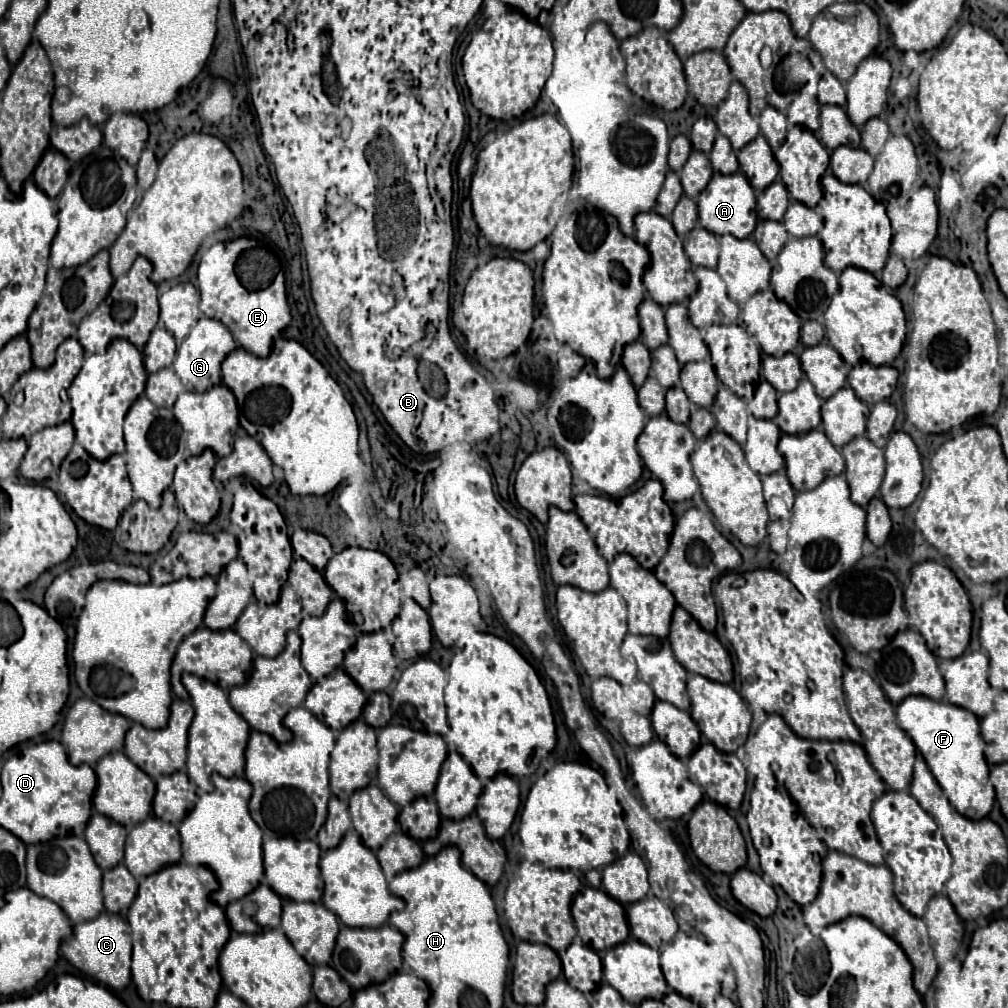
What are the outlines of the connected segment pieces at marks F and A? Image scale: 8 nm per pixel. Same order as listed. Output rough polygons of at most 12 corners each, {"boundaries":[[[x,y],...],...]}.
{"boundaries":[[[910,696],[898,724],[950,804],[986,818],[994,786],[980,720]],[[716,172],[698,196],[698,224],[750,238],[754,188],[742,172]]]}

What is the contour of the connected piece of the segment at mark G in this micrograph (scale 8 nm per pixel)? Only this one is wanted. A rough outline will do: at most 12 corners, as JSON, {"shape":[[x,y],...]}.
{"shape":[[200,318],[166,368],[186,390],[220,384],[220,366],[236,348],[230,330]]}

